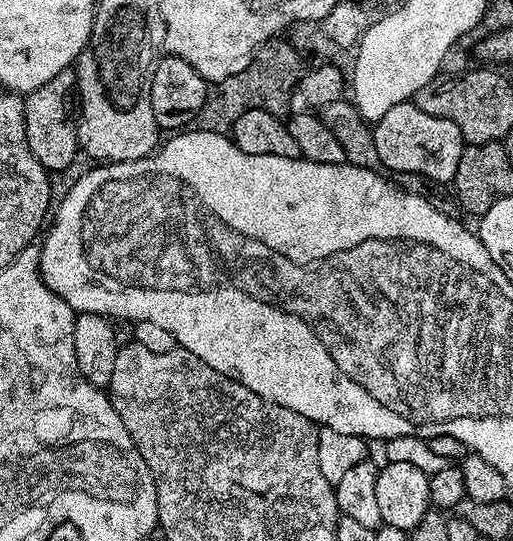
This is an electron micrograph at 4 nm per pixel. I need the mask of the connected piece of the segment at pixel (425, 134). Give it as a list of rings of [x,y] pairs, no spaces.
[[[413,101],[396,104],[396,108],[388,108],[384,116],[373,123],[374,139],[376,140],[376,152],[380,152],[380,160],[388,171],[395,170],[398,174],[423,174],[434,182],[453,183],[456,176],[456,168],[460,168],[460,156],[464,149],[462,133],[452,120],[432,116],[424,112]]]

